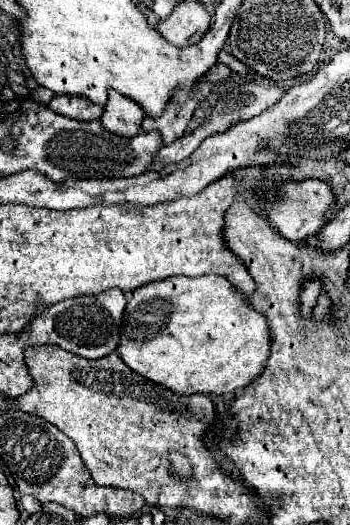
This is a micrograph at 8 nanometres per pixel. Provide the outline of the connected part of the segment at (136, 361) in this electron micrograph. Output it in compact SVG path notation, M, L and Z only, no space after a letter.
M225 276L197 278L165 278L141 286L131 292L121 326L121 360L141 376L181 394L233 394L251 384L265 368L271 354L269 324L259 314L245 294L235 292Z

